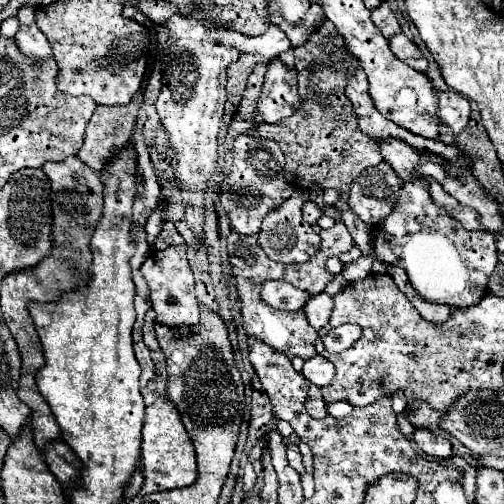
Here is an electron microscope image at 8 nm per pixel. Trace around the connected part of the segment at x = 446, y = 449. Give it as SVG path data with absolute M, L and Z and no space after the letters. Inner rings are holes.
M421 428L421 430L415 430L413 434L415 438L415 444L429 456L435 456L435 458L451 458L451 444L449 440Z

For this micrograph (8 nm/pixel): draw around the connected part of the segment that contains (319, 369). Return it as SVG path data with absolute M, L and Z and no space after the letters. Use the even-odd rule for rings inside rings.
M313 356L309 360L305 360L303 364L303 370L301 374L315 386L327 386L331 380L333 380L333 374L335 374L335 368L329 360L325 358L319 358L319 356Z

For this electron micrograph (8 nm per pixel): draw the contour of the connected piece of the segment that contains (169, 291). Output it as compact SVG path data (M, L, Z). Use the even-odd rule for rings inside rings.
M185 244L169 246L161 252L151 252L141 266L141 272L149 284L151 306L157 314L157 322L167 326L193 326L199 322L199 302L193 292L193 272L185 256Z

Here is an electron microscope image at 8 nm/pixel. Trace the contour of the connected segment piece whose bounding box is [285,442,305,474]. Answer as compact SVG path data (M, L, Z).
M287 442L285 448L287 448L287 462L289 462L289 466L293 466L293 470L297 470L301 474L301 470L305 470L303 464L301 464L301 452L297 450L295 444L289 444L289 442Z

